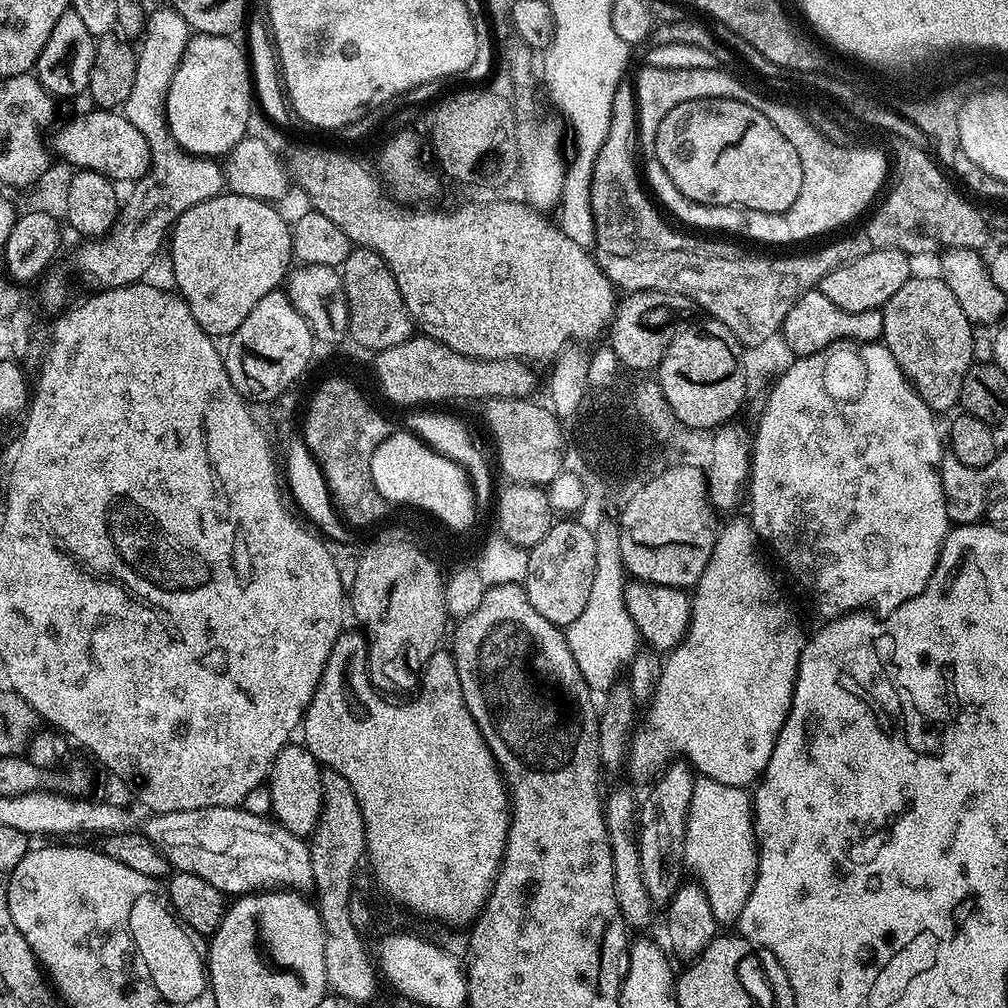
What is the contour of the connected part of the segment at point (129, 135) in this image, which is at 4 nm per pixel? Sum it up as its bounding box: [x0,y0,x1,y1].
[50,110,148,182]

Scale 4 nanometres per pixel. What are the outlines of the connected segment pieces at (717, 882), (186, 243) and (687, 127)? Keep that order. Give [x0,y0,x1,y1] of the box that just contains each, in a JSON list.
[[684,779,760,921],[170,194,294,336],[654,98,802,212]]

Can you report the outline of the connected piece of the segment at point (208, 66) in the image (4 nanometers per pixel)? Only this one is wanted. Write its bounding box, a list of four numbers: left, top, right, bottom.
[168,35,254,158]

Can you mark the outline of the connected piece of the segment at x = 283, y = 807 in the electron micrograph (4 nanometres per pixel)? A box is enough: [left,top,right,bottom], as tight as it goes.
[270,742,324,838]

